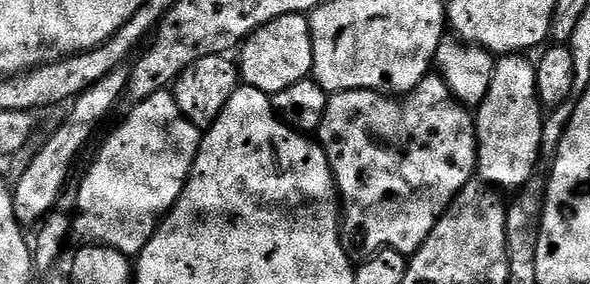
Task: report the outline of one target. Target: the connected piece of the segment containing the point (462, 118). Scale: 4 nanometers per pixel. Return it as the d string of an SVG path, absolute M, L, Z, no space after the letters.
M431 73L422 81L422 86L417 91L409 92L406 99L401 103L401 98L391 97L381 90L376 91L339 91L331 94L326 101L326 112L324 121L318 126L316 132L317 142L325 151L330 170L334 172L334 182L337 194L346 202L346 223L354 230L360 246L366 253L377 253L383 249L398 251L402 255L410 257L415 251L419 251L422 242L432 233L432 229L438 224L439 219L445 211L449 211L451 203L458 194L475 178L478 170L478 132L476 130L476 119L473 114L450 91L450 86L441 74Z

